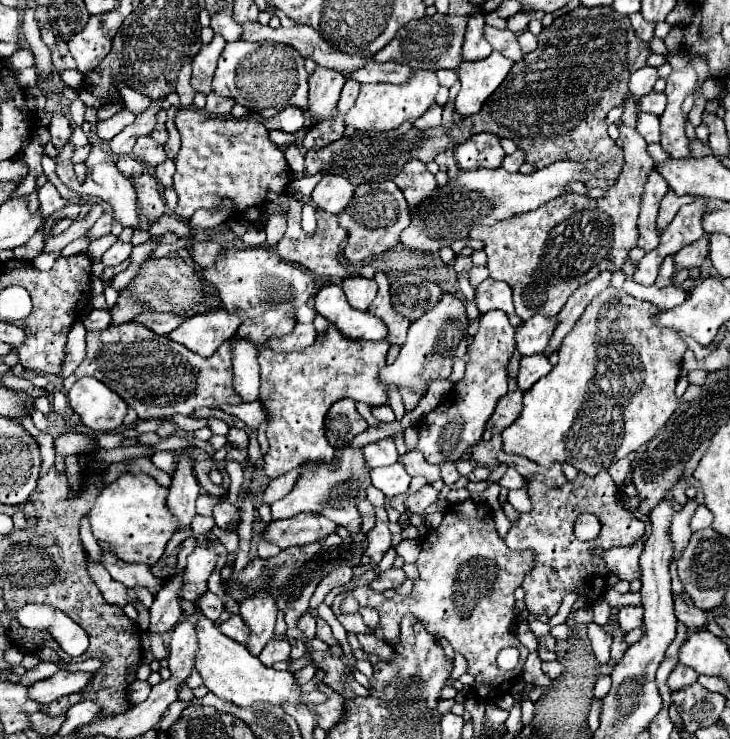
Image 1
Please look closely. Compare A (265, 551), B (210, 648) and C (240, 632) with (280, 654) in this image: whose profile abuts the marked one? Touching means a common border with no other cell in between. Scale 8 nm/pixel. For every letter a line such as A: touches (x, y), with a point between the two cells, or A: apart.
A: apart
B: touches (262, 663)
C: apart

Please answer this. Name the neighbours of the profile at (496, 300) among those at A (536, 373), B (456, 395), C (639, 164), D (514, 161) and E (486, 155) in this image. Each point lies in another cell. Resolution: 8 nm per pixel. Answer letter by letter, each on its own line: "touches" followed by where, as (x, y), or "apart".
A: apart
B: touches (504, 312)
C: touches (511, 296)
D: apart
E: apart

